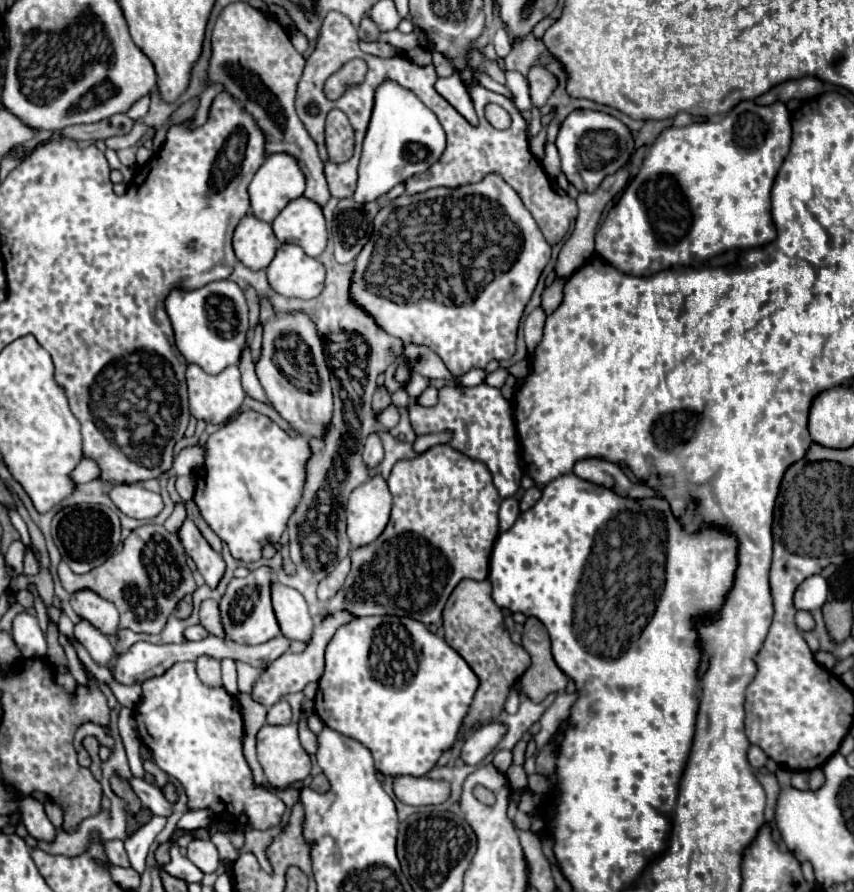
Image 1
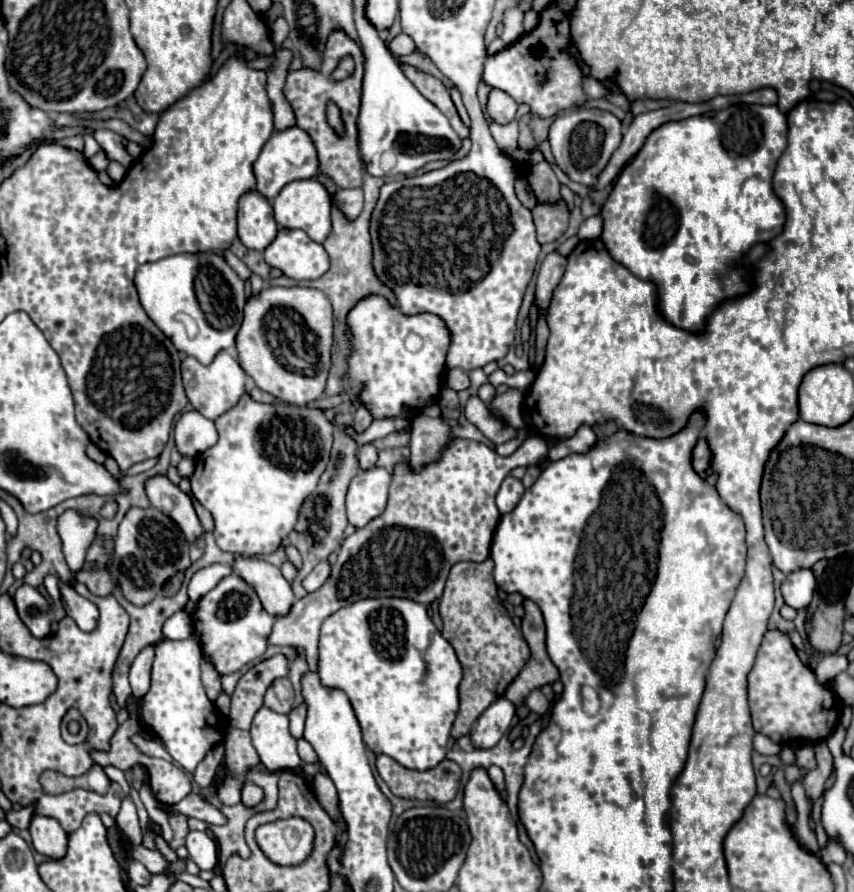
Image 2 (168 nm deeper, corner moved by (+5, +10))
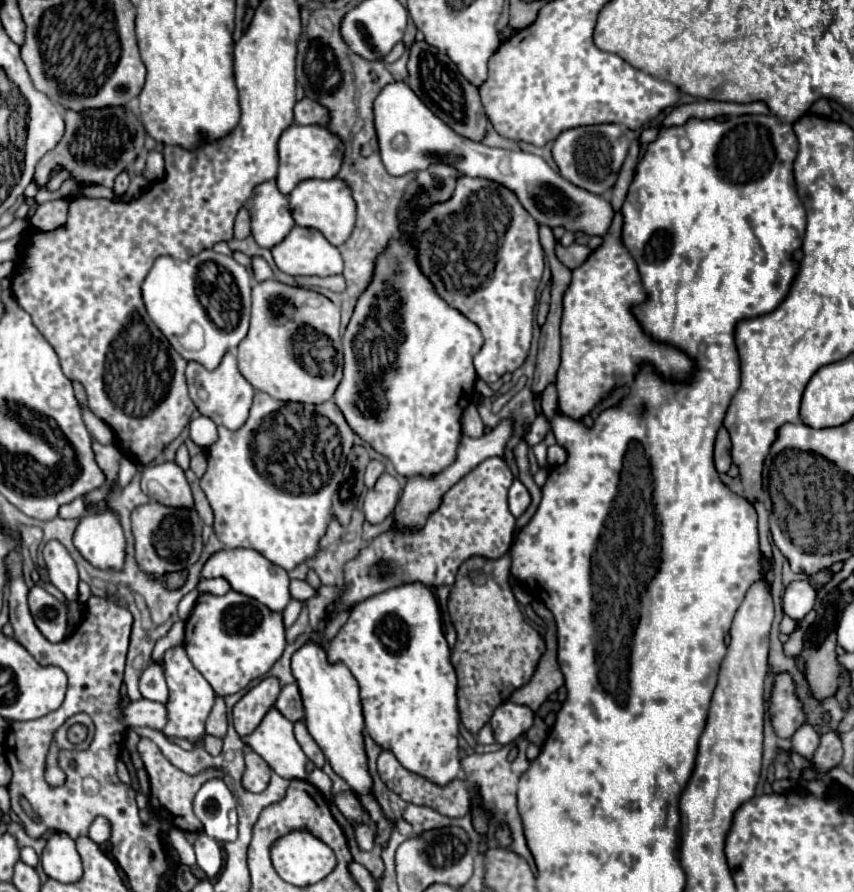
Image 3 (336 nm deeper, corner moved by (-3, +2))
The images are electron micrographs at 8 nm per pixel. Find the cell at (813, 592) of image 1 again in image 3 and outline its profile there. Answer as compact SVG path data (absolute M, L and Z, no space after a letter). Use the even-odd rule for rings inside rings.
M792 581L784 591L784 613L792 619L802 619L814 609L816 589L808 581Z

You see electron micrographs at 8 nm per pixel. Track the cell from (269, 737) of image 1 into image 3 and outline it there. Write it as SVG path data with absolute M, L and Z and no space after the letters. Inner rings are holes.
M270 709L266 713L266 717L262 719L262 723L256 727L254 733L250 733L244 741L272 767L274 773L278 773L284 779L306 779L306 755L300 749L298 741L294 739L292 733L292 723L278 711L278 709Z

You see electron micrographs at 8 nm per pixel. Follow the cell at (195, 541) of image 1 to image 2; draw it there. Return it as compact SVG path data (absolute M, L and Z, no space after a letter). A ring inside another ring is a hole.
M154 475L146 481L146 495L150 499L150 505L160 509L162 513L170 515L184 531L186 539L192 543L196 541L204 531L202 525L196 517L192 499L178 487L174 485L168 475Z

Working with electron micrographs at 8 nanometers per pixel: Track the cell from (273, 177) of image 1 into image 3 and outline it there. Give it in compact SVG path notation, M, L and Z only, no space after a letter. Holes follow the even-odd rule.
M290 125L280 141L278 141L278 175L276 185L284 195L290 195L290 191L304 179L334 179L340 171L342 163L342 143L324 127L318 125Z

